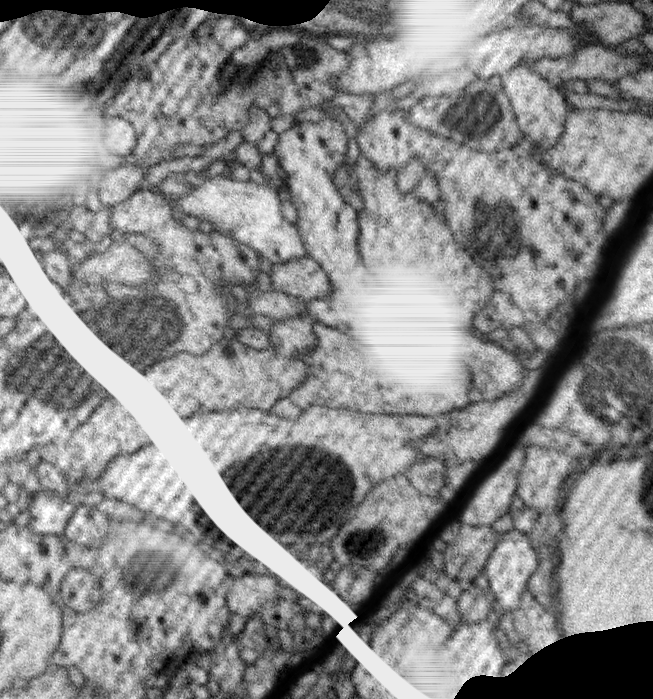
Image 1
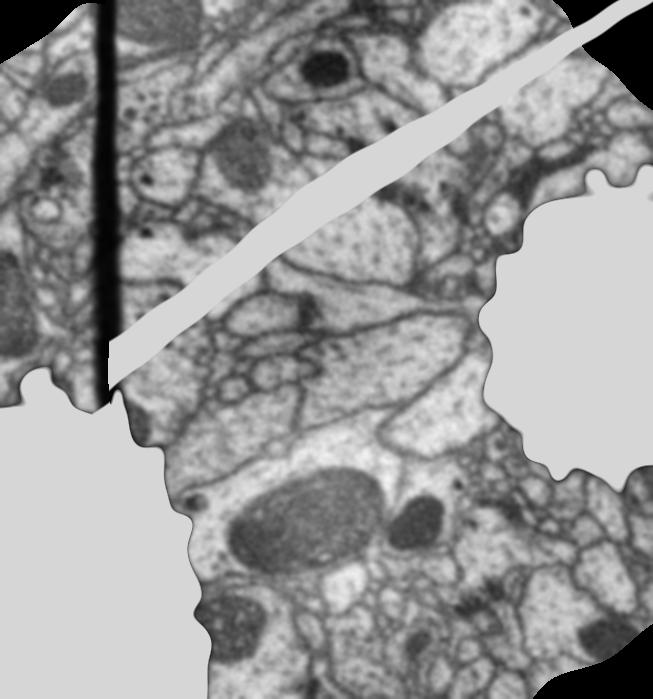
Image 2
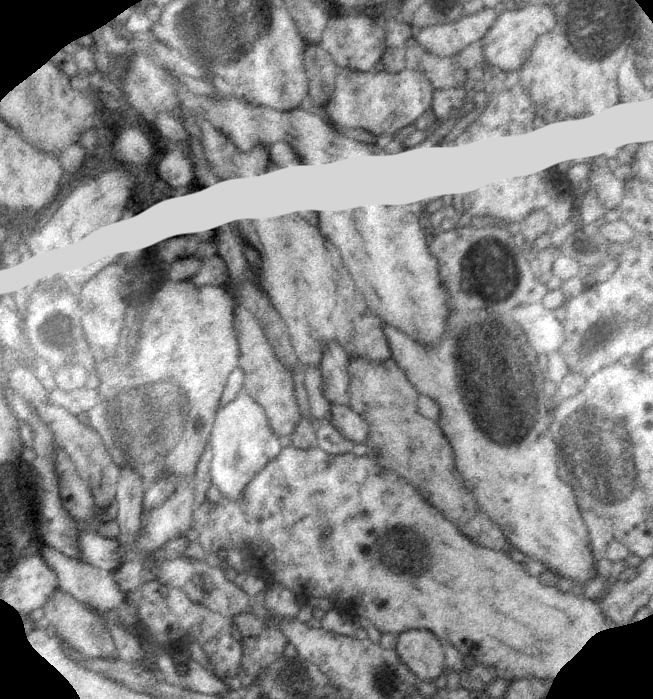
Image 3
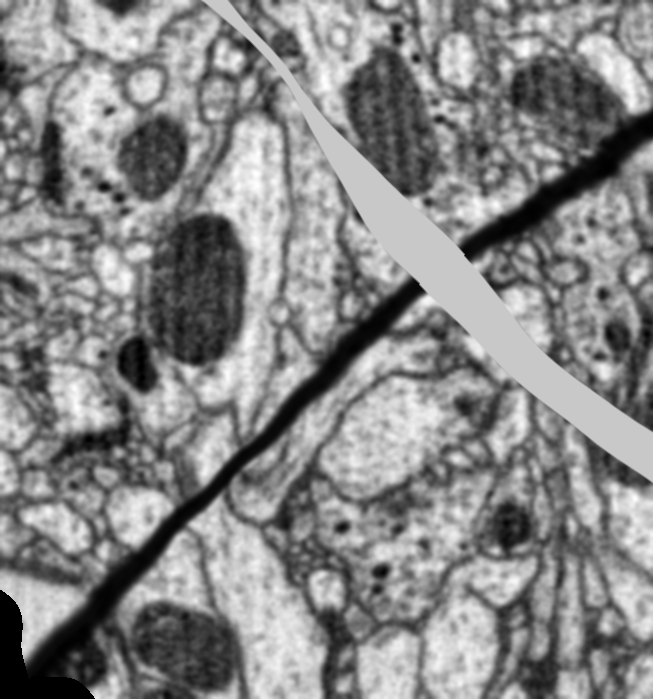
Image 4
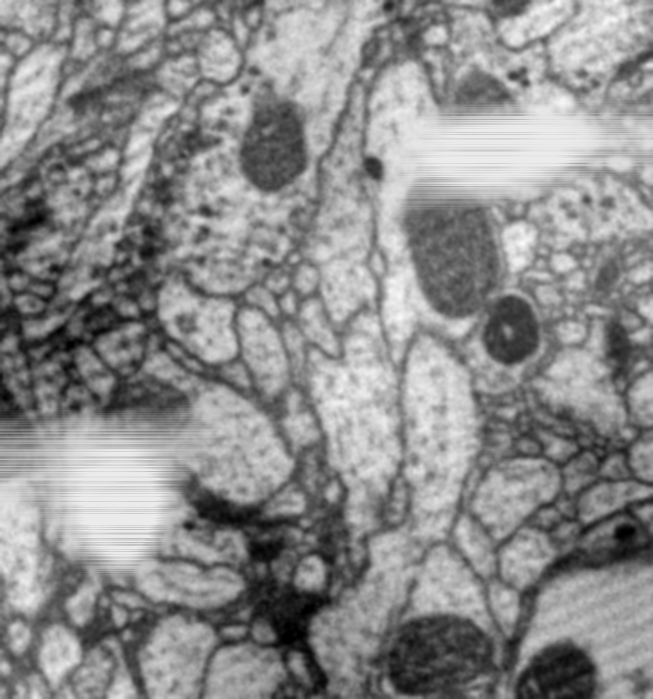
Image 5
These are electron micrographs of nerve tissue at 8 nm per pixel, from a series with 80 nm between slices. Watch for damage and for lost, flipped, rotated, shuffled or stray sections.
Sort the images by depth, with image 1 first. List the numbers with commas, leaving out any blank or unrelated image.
1, 4, 2, 5, 3

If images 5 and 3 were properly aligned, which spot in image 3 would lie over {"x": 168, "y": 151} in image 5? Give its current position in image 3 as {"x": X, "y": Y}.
{"x": 324, "y": 617}

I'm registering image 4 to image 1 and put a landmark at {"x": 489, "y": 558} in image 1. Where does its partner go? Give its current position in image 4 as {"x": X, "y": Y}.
{"x": 76, "y": 507}

